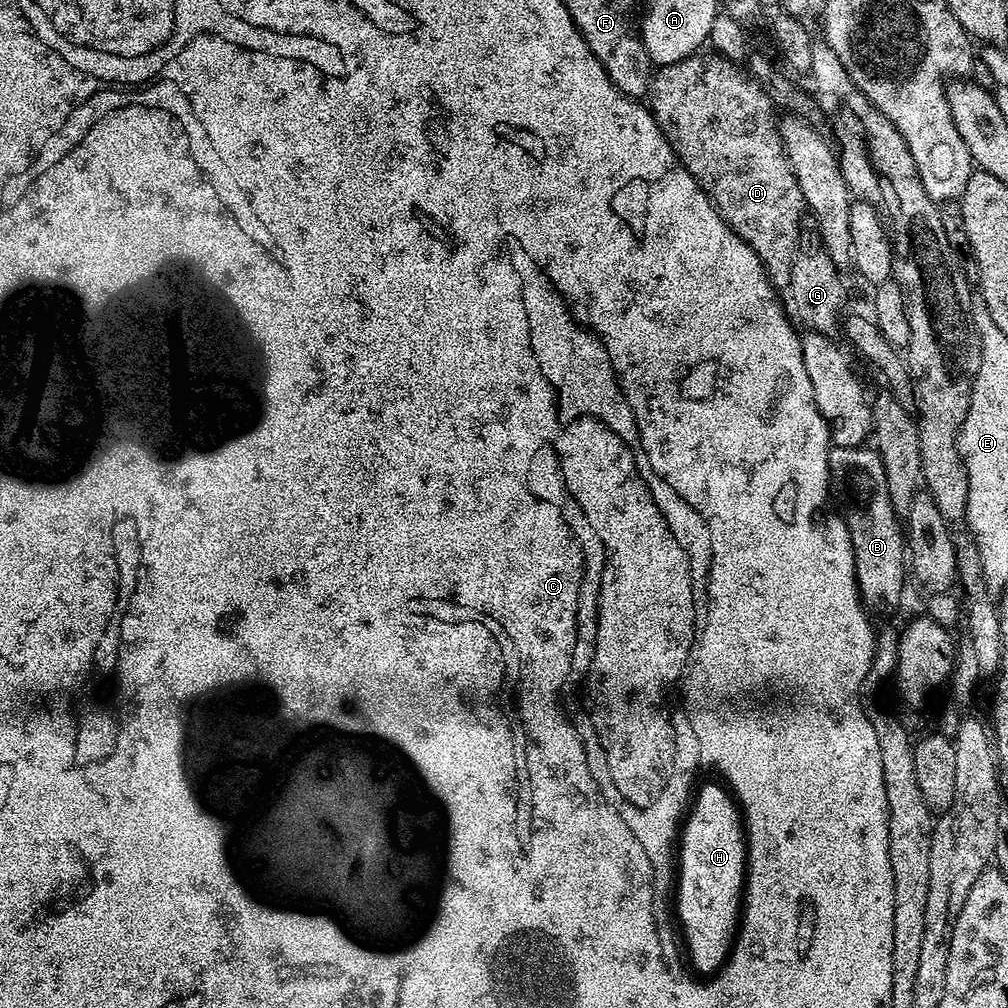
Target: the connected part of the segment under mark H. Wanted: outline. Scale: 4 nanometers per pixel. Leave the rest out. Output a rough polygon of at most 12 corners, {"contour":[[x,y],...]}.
{"contour":[[708,784],[678,840],[683,943],[728,959],[746,891],[737,801]]}

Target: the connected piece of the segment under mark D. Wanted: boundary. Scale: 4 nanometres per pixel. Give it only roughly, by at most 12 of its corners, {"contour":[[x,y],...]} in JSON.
{"contour":[[739,63],[657,67],[677,161],[787,289],[806,216],[778,109]]}

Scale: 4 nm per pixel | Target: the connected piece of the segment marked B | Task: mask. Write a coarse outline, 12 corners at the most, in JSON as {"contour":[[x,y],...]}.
{"contour":[[872,446],[829,447],[865,609],[894,607],[906,532]]}

